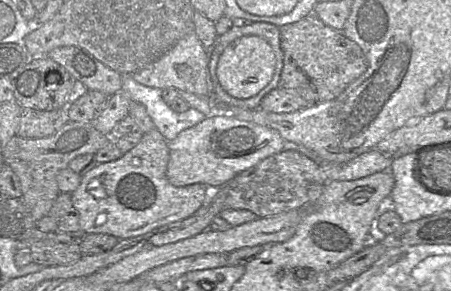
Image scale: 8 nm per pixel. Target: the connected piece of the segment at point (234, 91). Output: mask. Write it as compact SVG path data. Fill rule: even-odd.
M255 35L242 36L231 42L222 52L216 69L218 81L230 96L245 99L257 95L272 80L275 55L269 43Z

